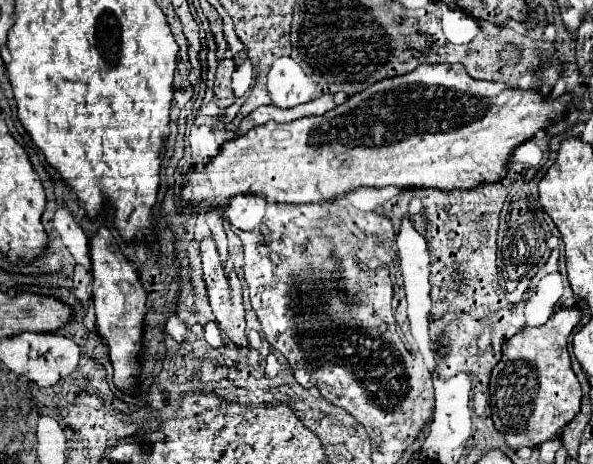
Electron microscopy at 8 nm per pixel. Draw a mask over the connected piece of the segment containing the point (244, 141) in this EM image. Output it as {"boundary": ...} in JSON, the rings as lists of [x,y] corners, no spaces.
{"boundary":[[[419,64],[413,72],[407,72],[403,76],[393,76],[393,78],[385,78],[381,82],[375,82],[373,86],[369,86],[367,90],[349,96],[347,102],[343,102],[341,106],[333,108],[331,112],[323,114],[323,116],[305,116],[287,124],[279,124],[279,122],[267,122],[263,126],[257,126],[253,130],[249,130],[245,136],[237,136],[233,140],[227,140],[219,154],[211,158],[209,164],[205,164],[201,170],[197,170],[195,166],[191,166],[189,170],[183,172],[183,188],[181,188],[181,202],[183,206],[193,206],[193,204],[201,204],[207,202],[209,206],[217,208],[217,206],[225,206],[233,196],[237,194],[259,194],[265,200],[271,202],[285,202],[285,204],[293,204],[293,206],[301,206],[301,204],[323,204],[323,202],[331,202],[341,194],[347,194],[355,188],[367,188],[367,186],[403,186],[403,188],[441,188],[441,190],[453,190],[453,188],[471,188],[477,186],[481,182],[497,182],[505,176],[505,168],[507,168],[507,158],[509,154],[527,138],[535,136],[537,130],[545,128],[551,120],[557,120],[565,108],[567,102],[571,100],[571,96],[559,96],[555,100],[549,100],[545,96],[541,96],[537,90],[519,90],[519,88],[509,88],[501,82],[487,82],[487,80],[475,80],[467,74],[463,64]]]}

